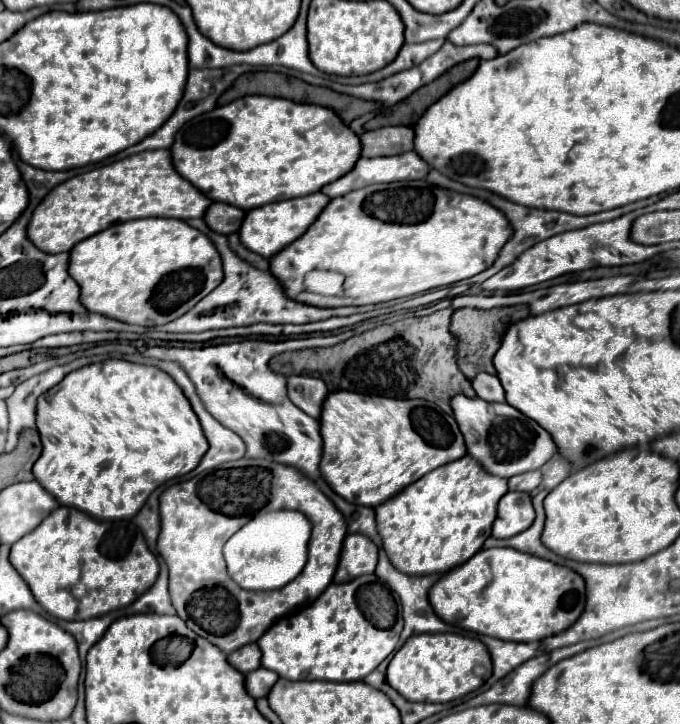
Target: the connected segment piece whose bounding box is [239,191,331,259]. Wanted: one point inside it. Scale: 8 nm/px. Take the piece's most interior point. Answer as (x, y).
(267, 230)

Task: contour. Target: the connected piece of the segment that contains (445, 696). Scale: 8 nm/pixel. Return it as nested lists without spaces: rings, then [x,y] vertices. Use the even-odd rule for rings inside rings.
[[[421,633],[405,641],[387,667],[387,683],[407,701],[447,703],[479,689],[491,677],[487,647],[459,633]]]

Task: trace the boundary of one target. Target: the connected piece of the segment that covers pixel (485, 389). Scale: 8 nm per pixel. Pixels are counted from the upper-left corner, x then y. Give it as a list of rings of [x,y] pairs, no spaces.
[[[479,373],[473,379],[473,389],[475,389],[477,397],[481,397],[485,401],[505,401],[505,391],[503,391],[497,375]]]

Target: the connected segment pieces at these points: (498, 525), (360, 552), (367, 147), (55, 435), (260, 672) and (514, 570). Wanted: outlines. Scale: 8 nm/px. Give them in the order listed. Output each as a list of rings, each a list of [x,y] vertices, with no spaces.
[[[505,493],[499,501],[497,519],[493,523],[493,537],[507,539],[527,529],[535,519],[535,509],[529,493]]]
[[[349,533],[343,541],[341,559],[333,583],[345,583],[359,575],[373,573],[377,565],[377,545],[359,533]]]
[[[381,127],[375,131],[365,131],[361,135],[363,157],[381,157],[381,155],[401,155],[413,151],[415,131],[411,127]]]
[[[107,359],[103,363],[91,363],[87,367],[71,371],[61,383],[51,387],[51,391],[45,391],[37,399],[37,429],[39,429],[39,435],[41,435],[43,451],[33,465],[35,479],[43,485],[45,491],[49,491],[59,501],[59,505],[75,507],[75,509],[85,511],[87,515],[91,515],[93,519],[99,519],[99,521],[133,519],[139,513],[139,509],[143,507],[143,503],[147,501],[147,497],[159,485],[163,485],[169,479],[187,475],[189,471],[193,471],[199,465],[201,457],[207,453],[207,439],[203,439],[203,429],[199,427],[199,419],[195,419],[195,413],[191,411],[191,403],[187,403],[183,391],[179,391],[179,385],[165,371],[159,371],[159,367],[129,363],[129,361],[123,361],[123,359]]]
[[[259,667],[259,669],[255,669],[255,671],[245,675],[245,685],[247,685],[249,695],[253,699],[259,699],[259,697],[267,697],[269,695],[269,691],[277,683],[277,679],[279,679],[277,673],[269,671],[265,667]]]
[[[511,547],[481,549],[429,591],[437,615],[461,629],[503,641],[541,641],[571,627],[587,603],[585,579],[563,565]]]

